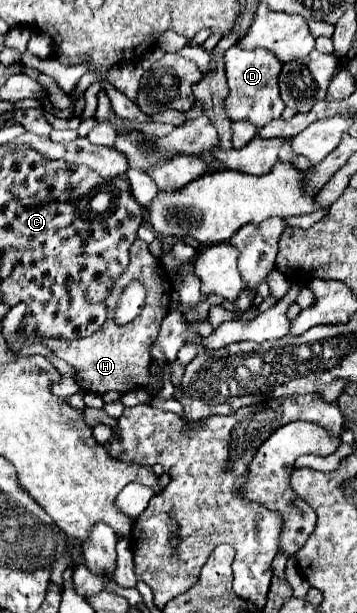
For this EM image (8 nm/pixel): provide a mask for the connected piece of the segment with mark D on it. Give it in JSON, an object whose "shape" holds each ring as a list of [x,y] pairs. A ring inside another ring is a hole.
{"shape":[[[230,47],[224,53],[226,59],[226,75],[228,75],[228,95],[224,97],[224,111],[230,117],[230,121],[250,121],[256,127],[278,119],[284,109],[284,101],[280,99],[278,91],[278,73],[282,69],[282,63],[264,49],[244,51],[240,47]]]}

